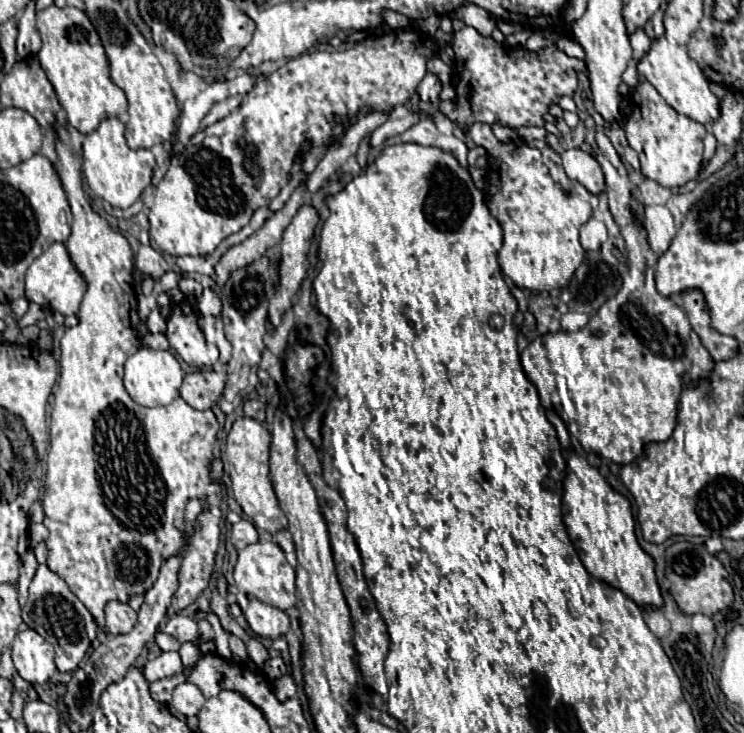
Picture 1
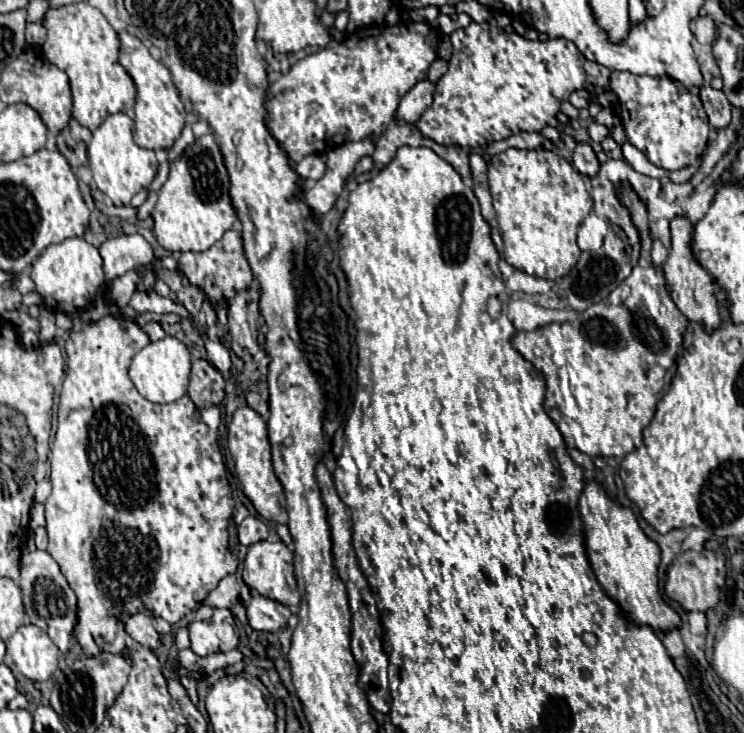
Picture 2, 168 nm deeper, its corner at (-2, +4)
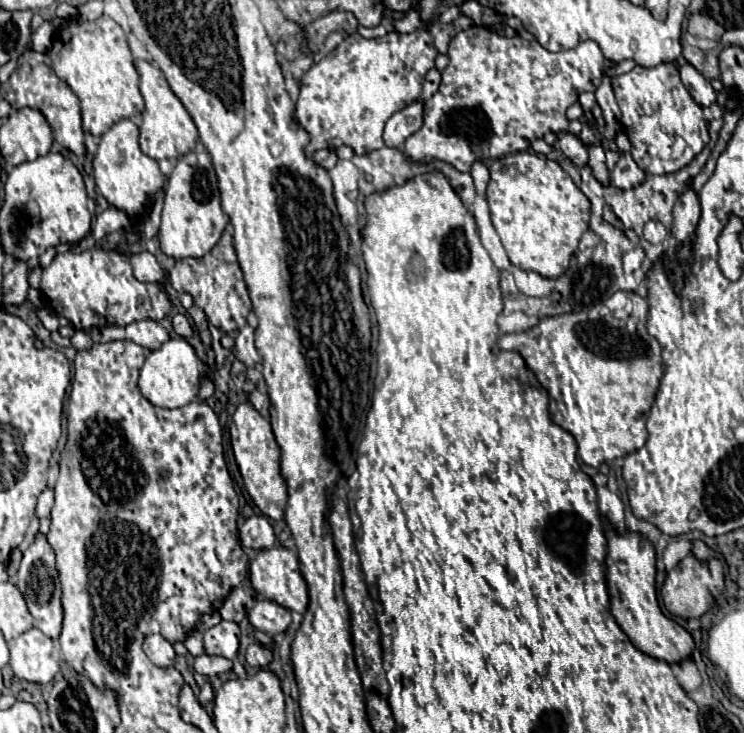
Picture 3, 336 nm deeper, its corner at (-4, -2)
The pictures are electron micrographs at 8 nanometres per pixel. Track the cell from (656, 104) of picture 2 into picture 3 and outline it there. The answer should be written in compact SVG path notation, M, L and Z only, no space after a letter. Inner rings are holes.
M657 65L653 69L635 67L633 71L611 79L615 99L623 113L621 127L631 141L631 155L639 169L649 175L667 175L683 169L709 143L707 121L701 107L693 101L679 79L675 65Z

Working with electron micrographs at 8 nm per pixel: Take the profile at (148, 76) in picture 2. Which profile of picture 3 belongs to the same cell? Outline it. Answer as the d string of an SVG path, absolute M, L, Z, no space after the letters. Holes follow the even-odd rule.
M135 59L135 67L139 73L139 89L145 99L145 111L143 111L143 125L139 135L139 145L145 155L151 159L173 159L179 155L185 155L195 147L197 141L197 127L191 119L191 115L185 111L181 101L175 97L171 87L167 85L167 79L163 71L143 59Z

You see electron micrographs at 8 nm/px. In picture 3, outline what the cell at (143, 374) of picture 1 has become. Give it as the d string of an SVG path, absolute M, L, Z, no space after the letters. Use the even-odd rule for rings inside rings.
M169 339L159 349L151 351L145 359L145 365L139 373L139 389L141 395L157 407L177 409L191 403L199 391L199 377L201 377L201 361L195 355L195 349L183 339Z

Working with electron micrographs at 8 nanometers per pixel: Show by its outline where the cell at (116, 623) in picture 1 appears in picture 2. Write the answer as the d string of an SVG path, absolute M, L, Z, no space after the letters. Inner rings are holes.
M145 613L131 615L125 621L125 631L143 647L149 647L151 651L157 651L161 647L161 635L155 631L151 619Z

